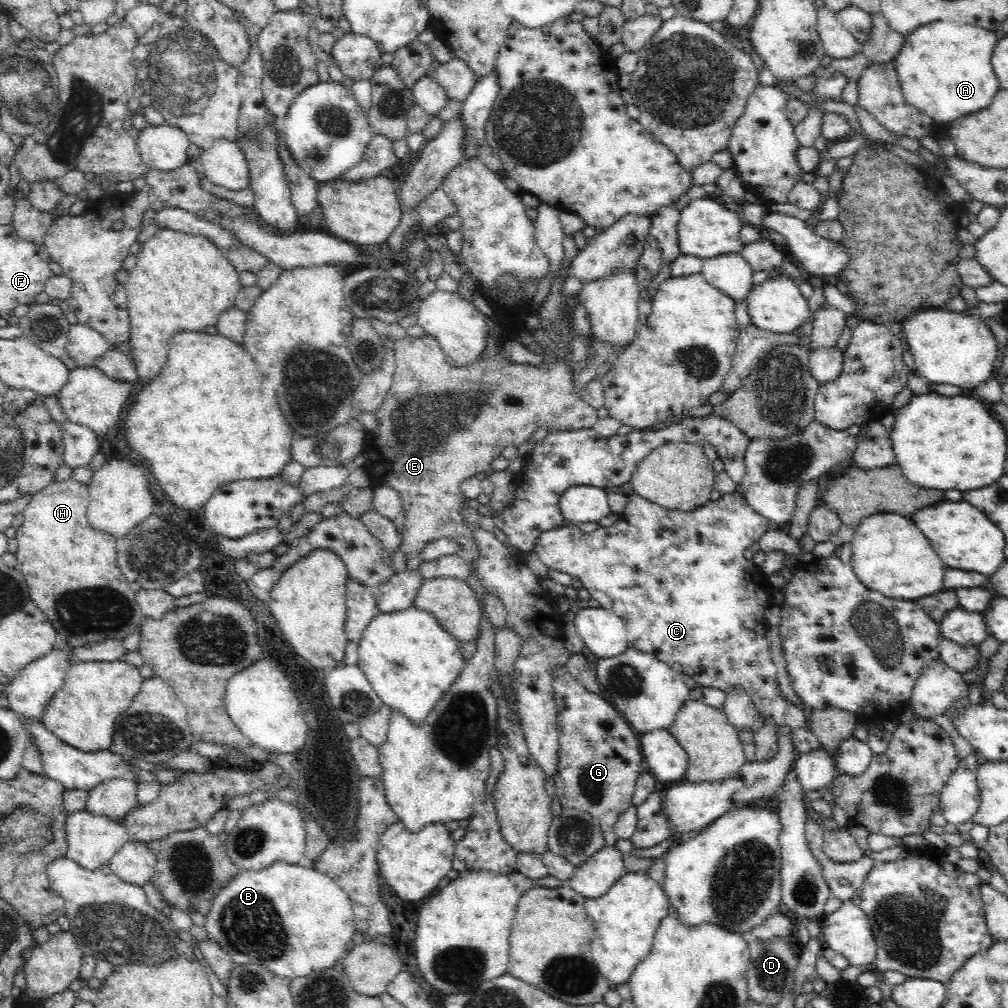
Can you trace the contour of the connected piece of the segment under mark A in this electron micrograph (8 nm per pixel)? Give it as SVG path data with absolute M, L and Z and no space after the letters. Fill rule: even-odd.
M949 21L914 30L905 37L904 45L892 61L907 103L927 114L938 127L986 108L999 89L991 64L997 40L998 34L980 26L956 26Z

